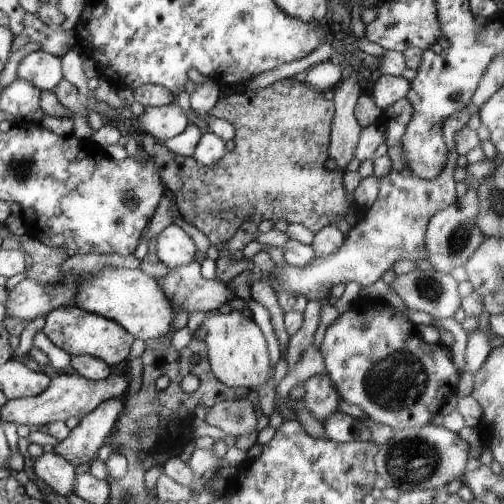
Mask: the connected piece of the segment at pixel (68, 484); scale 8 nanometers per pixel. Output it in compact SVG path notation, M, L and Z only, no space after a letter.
M46 448L42 456L34 459L36 474L44 480L51 490L60 496L73 494L77 474L74 464L65 461L50 448Z

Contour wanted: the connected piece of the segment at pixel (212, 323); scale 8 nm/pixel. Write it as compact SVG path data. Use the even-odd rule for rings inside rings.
M235 310L227 314L216 312L203 320L202 327L206 328L206 337L203 339L207 344L209 363L219 381L230 387L253 390L272 376L266 340L252 318L246 318Z

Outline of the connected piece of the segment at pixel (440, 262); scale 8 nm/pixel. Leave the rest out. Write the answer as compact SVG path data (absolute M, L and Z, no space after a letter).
M468 188L467 193L458 197L454 204L429 217L424 235L427 260L435 270L460 268L472 256L485 239L478 226L479 198L476 189Z

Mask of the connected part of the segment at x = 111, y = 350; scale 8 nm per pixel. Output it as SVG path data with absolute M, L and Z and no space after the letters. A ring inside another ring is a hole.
M80 307L57 308L45 316L43 333L58 347L69 355L90 355L116 366L128 354L134 342L134 335L115 320L86 312Z

